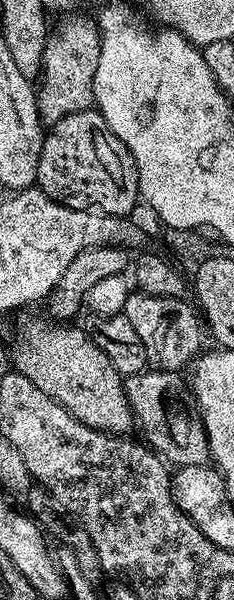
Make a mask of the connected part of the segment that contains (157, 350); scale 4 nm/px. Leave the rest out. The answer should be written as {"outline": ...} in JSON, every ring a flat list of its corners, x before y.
{"outline":[[132,292,129,300,125,300,122,314,129,320,129,324,139,327,145,335,147,360,154,369,179,372,182,366,183,369,190,367,204,349,205,330,201,325,201,314,189,303,181,298,162,298,142,292]]}

